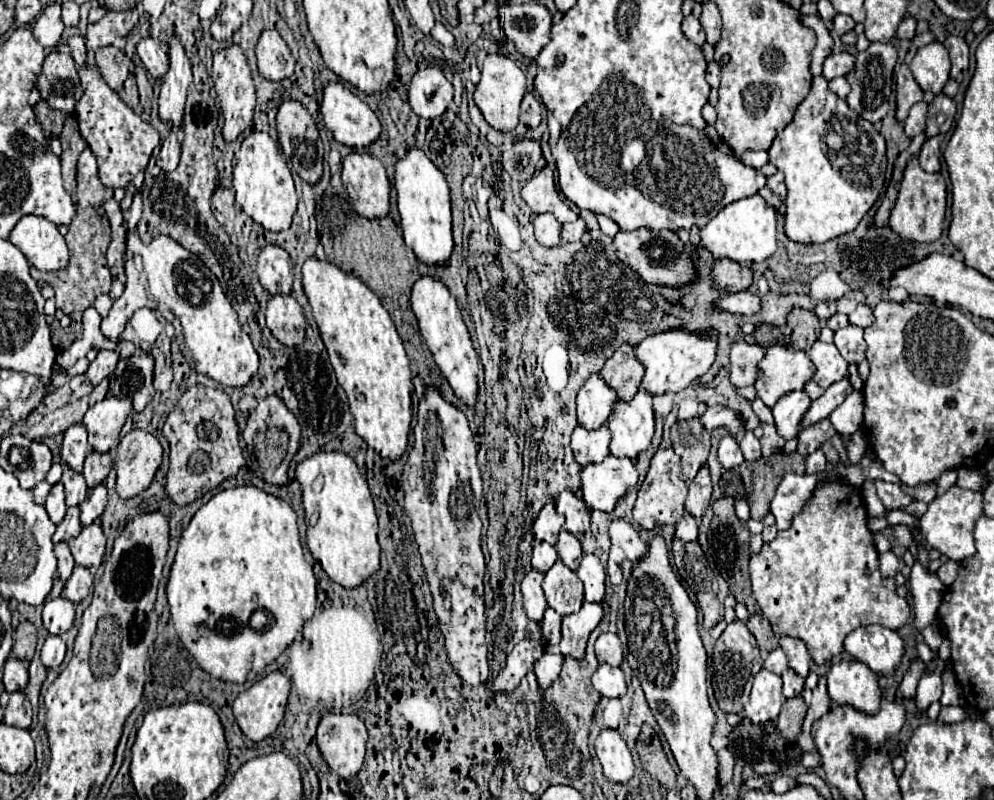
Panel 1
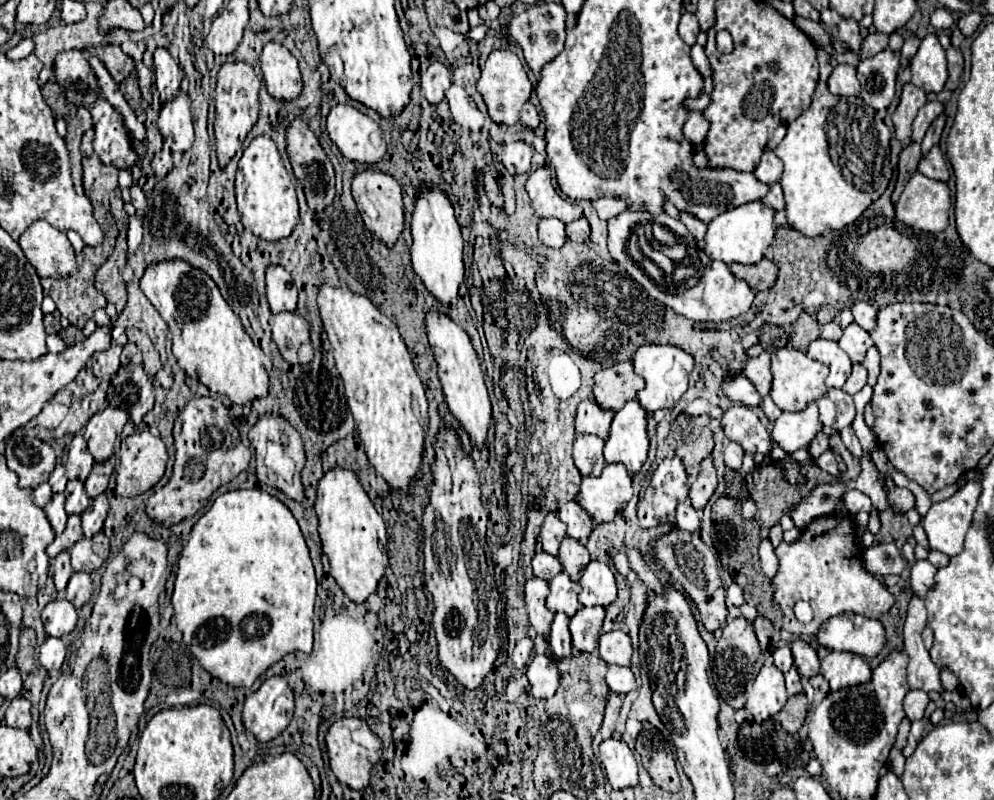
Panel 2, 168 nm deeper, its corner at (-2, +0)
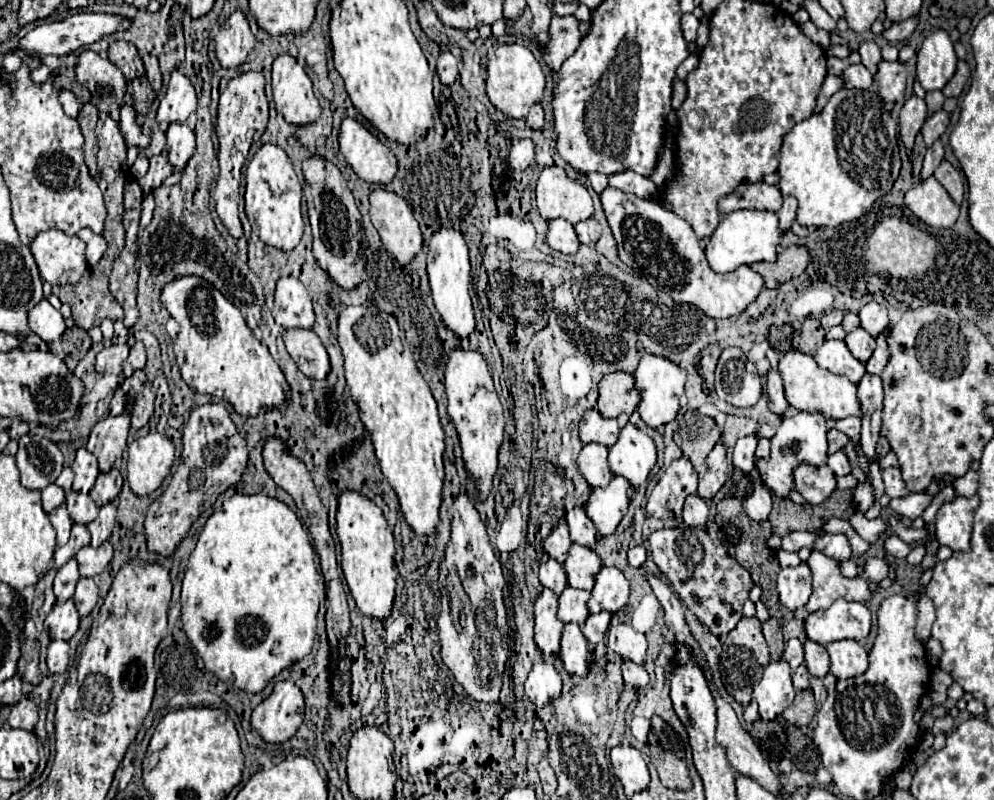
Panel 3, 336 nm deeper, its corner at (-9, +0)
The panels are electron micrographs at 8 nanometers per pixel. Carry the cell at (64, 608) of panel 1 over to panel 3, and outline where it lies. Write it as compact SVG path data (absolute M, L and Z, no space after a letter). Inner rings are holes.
M73 600L57 602L51 614L45 618L45 628L53 640L69 640L79 628L79 614Z

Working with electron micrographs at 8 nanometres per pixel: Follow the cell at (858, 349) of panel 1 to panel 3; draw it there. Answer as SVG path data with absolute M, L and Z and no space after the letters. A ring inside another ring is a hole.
M857 328L851 334L847 334L845 344L851 350L851 354L863 364L871 358L871 354L875 350L875 338L869 332L865 332L863 328Z

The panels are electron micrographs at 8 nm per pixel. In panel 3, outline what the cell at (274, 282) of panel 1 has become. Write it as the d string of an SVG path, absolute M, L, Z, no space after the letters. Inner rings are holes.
M279 278L275 288L273 318L285 330L305 328L311 330L315 324L315 312L309 292L297 278Z

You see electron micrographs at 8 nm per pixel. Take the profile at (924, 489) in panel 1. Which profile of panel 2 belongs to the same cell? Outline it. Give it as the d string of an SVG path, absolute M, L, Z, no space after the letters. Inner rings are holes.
M886 476L884 482L886 482L886 486L888 486L888 502L890 502L890 506L900 508L902 512L908 512L908 510L914 508L916 498L914 498L914 494L912 494L908 488L898 488L898 486L890 480L890 476Z

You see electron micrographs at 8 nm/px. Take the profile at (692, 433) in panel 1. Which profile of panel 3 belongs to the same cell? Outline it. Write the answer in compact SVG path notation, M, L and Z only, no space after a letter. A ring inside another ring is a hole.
M687 410L685 416L679 420L679 436L681 436L681 450L683 456L693 464L693 468L703 474L707 470L705 458L711 448L721 438L721 431L715 420L709 416L699 414L697 410Z

